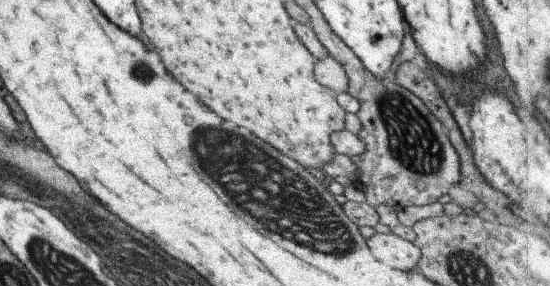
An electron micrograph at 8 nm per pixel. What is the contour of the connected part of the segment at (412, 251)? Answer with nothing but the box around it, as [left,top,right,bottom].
[367,233,421,270]

